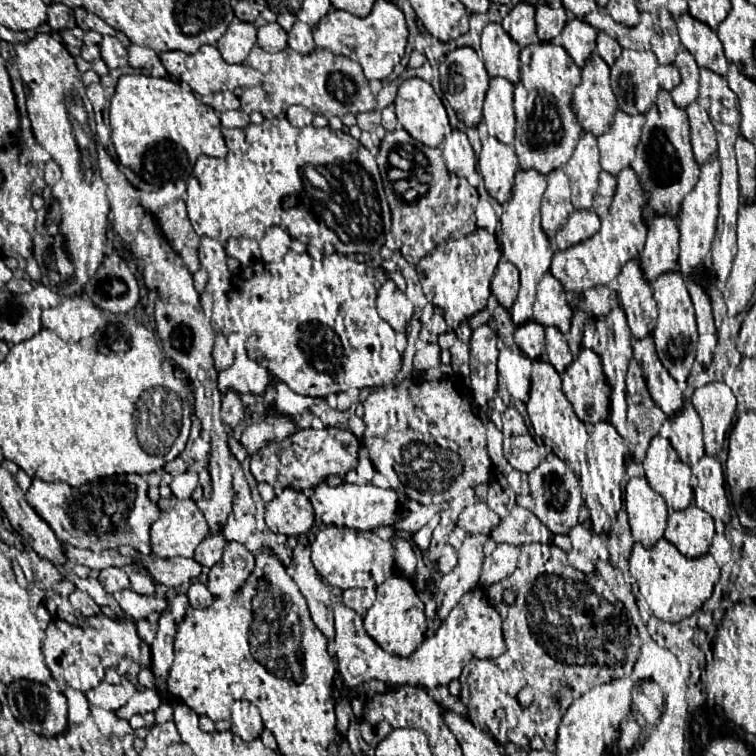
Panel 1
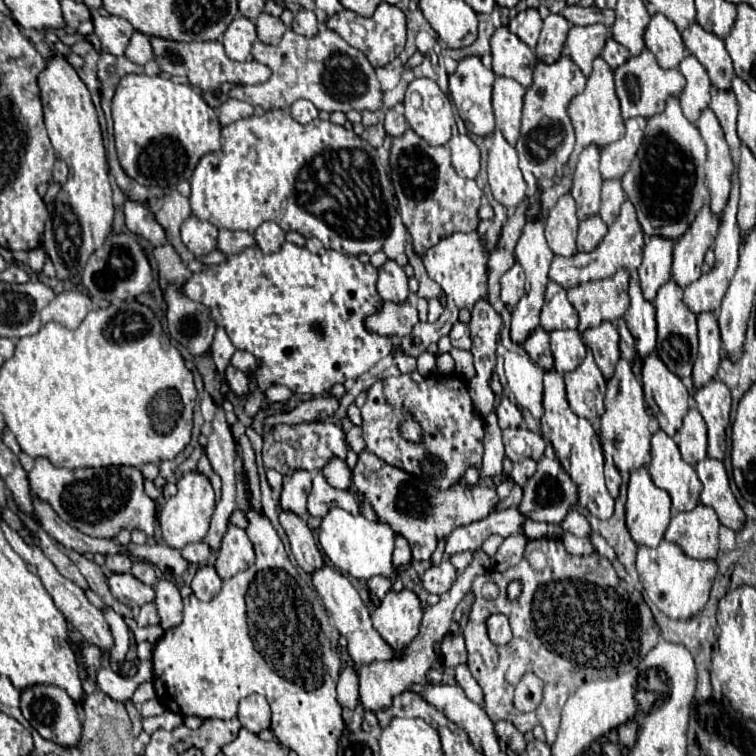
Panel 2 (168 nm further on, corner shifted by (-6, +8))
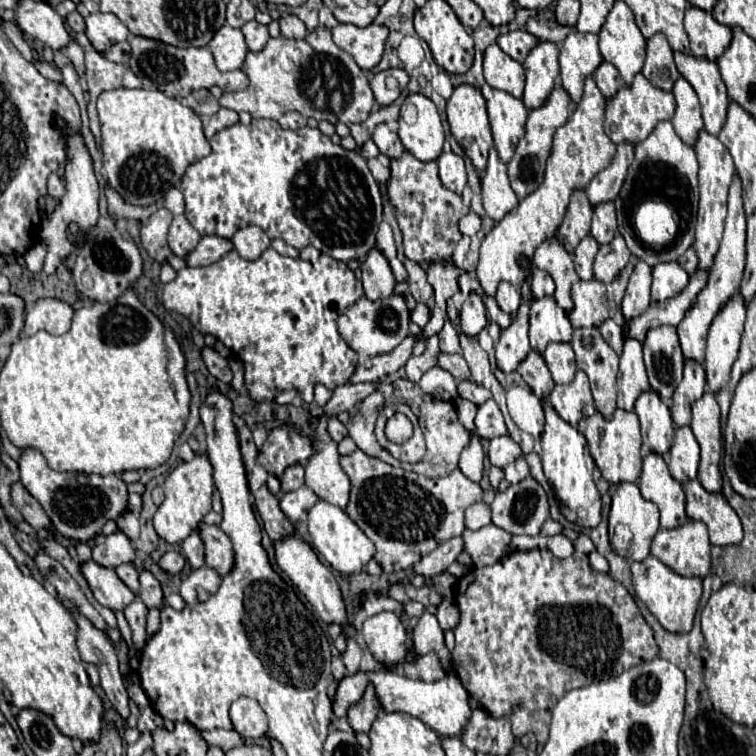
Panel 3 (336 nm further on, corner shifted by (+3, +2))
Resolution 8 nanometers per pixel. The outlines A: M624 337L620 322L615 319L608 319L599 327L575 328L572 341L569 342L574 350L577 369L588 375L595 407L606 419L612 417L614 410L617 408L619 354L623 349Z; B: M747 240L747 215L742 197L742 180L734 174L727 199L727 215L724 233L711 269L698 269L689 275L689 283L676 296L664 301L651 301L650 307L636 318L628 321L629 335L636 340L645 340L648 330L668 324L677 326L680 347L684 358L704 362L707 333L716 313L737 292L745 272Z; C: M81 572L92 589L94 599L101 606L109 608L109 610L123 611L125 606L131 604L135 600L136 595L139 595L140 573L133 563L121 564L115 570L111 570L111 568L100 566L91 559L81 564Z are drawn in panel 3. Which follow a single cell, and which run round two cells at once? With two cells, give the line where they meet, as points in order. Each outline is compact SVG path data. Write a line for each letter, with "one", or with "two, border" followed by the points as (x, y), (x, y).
A: two, border (598, 327), (597, 329), (601, 337), (618, 355)
B: two, border (709, 269), (706, 285), (699, 292), (695, 303), (677, 324), (677, 327)
C: two, border (115, 570), (117, 577), (135, 595)

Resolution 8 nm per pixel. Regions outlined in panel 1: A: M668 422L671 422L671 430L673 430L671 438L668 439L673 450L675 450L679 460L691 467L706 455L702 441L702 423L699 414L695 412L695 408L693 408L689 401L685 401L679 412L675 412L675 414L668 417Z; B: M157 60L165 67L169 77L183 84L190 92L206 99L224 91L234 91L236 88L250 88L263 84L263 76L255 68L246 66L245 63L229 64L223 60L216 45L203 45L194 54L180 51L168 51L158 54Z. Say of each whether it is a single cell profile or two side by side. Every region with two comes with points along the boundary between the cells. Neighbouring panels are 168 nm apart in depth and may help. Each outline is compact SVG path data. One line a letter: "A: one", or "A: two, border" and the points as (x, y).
A: one
B: one

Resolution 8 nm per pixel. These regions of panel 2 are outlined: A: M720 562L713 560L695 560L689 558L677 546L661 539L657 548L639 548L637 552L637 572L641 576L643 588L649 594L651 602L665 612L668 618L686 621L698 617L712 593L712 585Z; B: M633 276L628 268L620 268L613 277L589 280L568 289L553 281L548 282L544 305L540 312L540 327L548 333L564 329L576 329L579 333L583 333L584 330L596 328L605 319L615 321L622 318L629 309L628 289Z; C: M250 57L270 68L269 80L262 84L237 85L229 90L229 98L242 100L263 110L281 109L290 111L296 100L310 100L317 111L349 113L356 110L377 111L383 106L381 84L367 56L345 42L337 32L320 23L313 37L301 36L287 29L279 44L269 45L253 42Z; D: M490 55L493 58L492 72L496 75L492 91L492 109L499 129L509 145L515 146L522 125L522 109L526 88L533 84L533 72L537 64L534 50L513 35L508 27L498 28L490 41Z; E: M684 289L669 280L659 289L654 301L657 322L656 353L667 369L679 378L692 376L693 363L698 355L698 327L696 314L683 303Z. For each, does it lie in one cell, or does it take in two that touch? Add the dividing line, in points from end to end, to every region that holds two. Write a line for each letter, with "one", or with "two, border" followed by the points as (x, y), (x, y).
A: one
B: two, border (566, 289), (567, 299), (578, 316), (577, 328)
C: one
D: two, border (496, 76), (504, 75), (514, 79), (525, 88)
E: one

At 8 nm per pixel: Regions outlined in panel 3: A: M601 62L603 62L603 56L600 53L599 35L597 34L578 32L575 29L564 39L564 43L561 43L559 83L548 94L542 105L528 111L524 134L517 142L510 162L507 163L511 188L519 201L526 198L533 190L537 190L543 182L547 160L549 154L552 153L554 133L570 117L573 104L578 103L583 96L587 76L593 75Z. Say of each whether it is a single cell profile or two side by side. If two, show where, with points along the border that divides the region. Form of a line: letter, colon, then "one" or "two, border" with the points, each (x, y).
A: two, border (559, 82), (569, 95), (572, 105)

